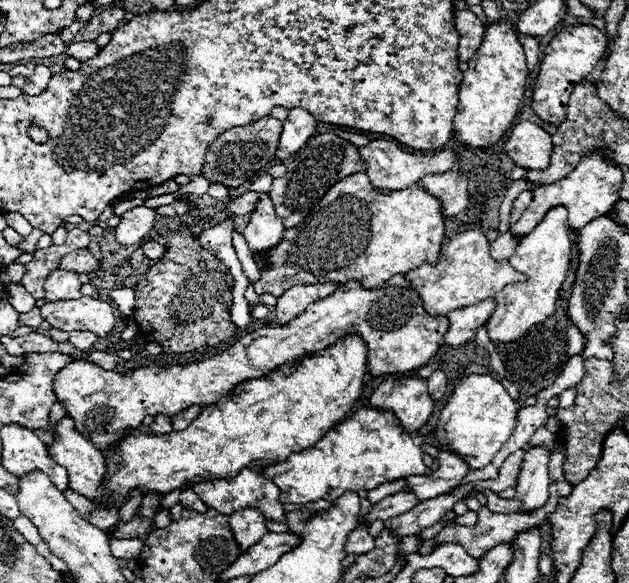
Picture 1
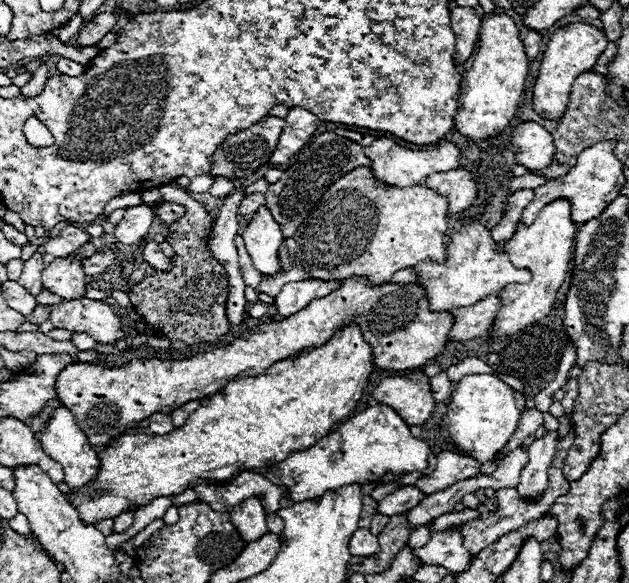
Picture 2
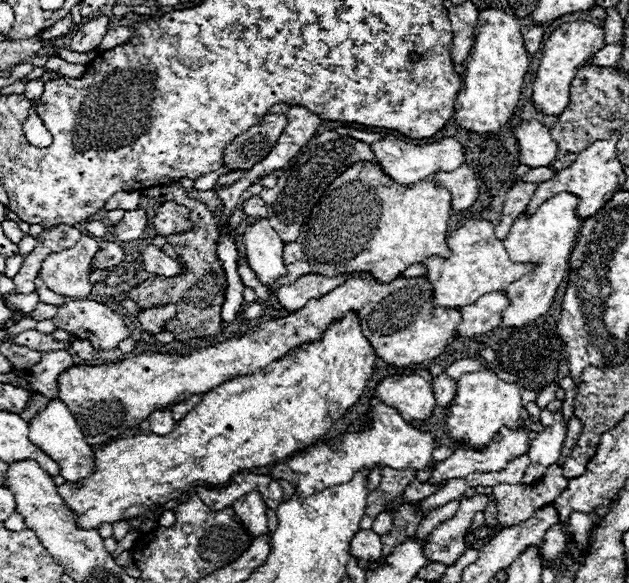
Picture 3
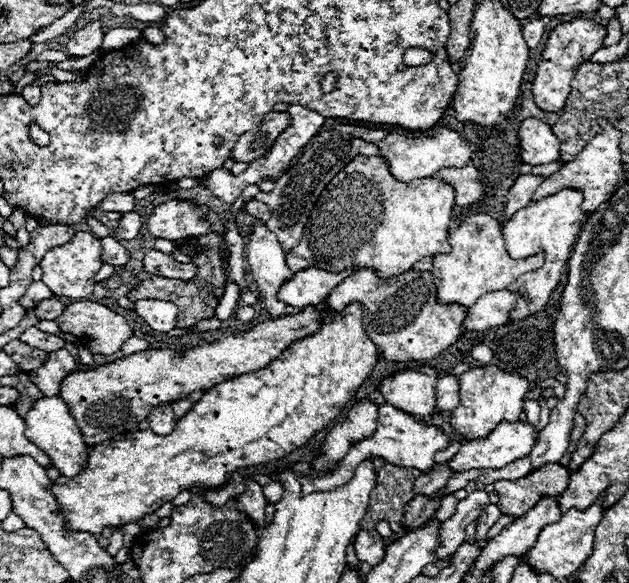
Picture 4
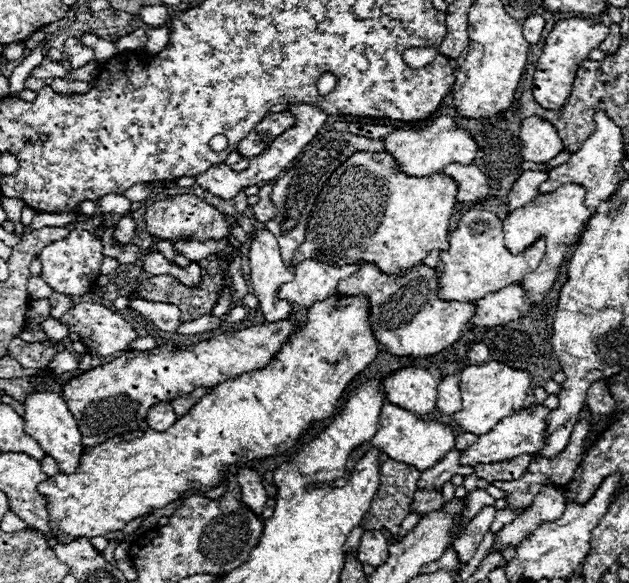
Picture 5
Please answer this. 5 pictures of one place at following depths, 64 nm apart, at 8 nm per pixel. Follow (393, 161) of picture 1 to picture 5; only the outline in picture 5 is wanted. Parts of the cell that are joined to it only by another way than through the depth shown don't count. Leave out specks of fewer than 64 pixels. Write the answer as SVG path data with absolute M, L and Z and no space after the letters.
M438 116L422 124L414 124L406 130L396 130L388 134L386 138L386 152L390 152L404 174L408 176L430 176L434 172L440 172L448 164L470 164L476 158L476 142L472 134L464 128L458 128L458 124L450 116Z

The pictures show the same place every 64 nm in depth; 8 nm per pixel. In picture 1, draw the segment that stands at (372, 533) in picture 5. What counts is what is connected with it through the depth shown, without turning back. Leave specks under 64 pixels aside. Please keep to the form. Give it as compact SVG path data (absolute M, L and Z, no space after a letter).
M356 528L356 532L352 532L348 536L348 542L346 542L346 552L348 554L364 554L364 552L370 552L372 548L376 546L376 540L368 534L366 528Z

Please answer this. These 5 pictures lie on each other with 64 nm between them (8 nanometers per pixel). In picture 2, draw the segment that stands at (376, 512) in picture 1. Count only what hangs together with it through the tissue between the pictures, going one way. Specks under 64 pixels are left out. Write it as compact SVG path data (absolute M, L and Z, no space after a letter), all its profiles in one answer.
M414 484L398 488L396 492L388 494L386 498L382 498L378 502L378 514L392 516L398 512L406 512L406 510L414 508L416 504L420 504L420 500L424 500L424 498L426 498L424 492L420 492L420 488L416 488Z

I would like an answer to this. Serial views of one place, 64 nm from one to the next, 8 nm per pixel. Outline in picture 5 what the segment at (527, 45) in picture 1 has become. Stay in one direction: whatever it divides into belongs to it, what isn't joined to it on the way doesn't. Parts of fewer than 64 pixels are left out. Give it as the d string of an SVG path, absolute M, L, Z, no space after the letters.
M534 14L534 16L528 16L524 22L522 22L522 34L524 38L528 40L528 44L536 44L540 40L540 34L544 30L544 16L540 14Z

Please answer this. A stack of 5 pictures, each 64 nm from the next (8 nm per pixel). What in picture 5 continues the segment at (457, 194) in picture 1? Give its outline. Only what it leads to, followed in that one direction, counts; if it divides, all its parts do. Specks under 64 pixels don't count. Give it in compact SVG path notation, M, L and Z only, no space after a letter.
M450 164L442 172L452 176L458 182L458 200L460 202L472 202L488 194L488 188L490 188L488 178L474 164L468 164L468 166Z

